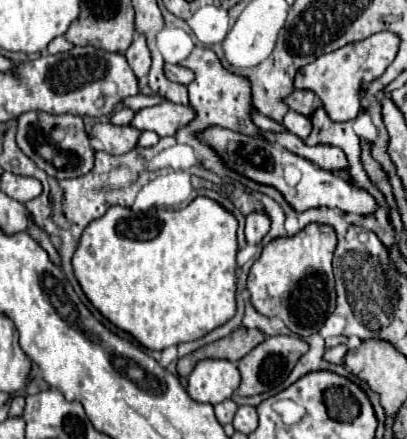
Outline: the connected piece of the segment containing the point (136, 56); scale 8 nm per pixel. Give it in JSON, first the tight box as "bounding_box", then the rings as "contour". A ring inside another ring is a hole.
{"bounding_box":[126,34,150,78],"contour":[[[144,34],[134,36],[134,42],[126,50],[126,60],[128,60],[130,68],[134,70],[134,74],[138,78],[148,74],[148,70],[150,70],[150,50],[146,46],[146,36]]]}

